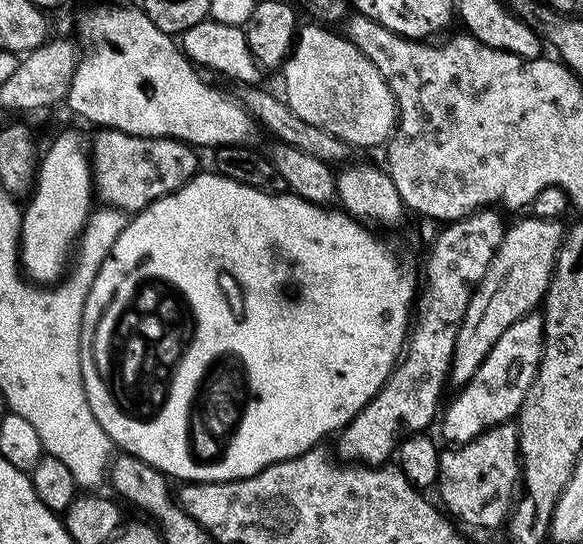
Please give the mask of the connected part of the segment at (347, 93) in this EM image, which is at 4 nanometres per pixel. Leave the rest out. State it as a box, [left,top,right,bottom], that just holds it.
[283,27,396,147]

